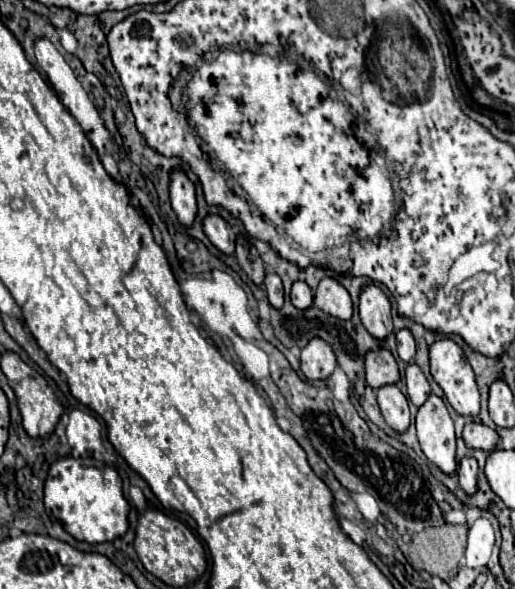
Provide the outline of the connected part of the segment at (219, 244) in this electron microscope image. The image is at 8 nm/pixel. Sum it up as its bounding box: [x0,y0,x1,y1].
[204,215,236,255]

